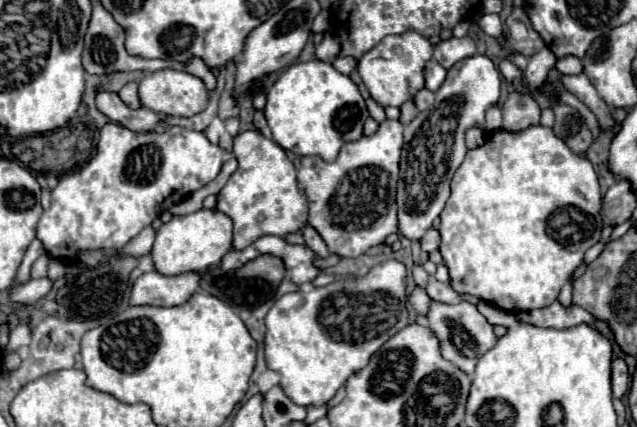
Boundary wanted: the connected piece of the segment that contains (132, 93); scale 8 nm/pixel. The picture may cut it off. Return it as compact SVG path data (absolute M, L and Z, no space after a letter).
M128 82L120 92L118 92L118 96L122 98L122 102L126 104L126 106L130 106L130 108L140 108L142 104L140 104L140 98L138 98L138 84L136 82Z

